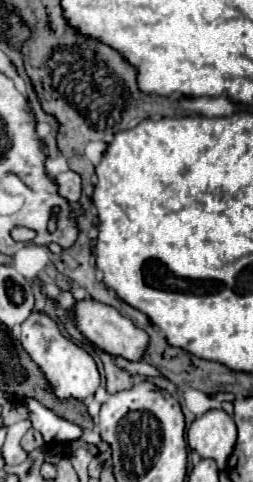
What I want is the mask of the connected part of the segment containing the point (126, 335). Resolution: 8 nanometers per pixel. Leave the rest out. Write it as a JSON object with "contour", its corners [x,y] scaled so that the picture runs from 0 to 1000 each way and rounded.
{"contour":[[[379,622],[300,627],[300,664],[308,664],[308,685],[340,693],[403,726],[435,730],[443,739],[498,743],[514,751],[561,751],[569,730],[585,726],[585,714],[593,714],[585,693],[561,680],[538,680],[498,656],[458,647],[443,635],[419,635]]]}

